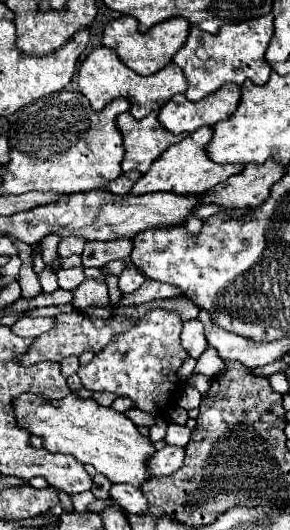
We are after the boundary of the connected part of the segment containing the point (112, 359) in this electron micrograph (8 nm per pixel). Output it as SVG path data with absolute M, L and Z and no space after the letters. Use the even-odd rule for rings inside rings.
M152 310L144 314L134 328L120 334L104 352L96 354L88 366L80 366L78 376L84 388L94 392L112 392L118 396L128 396L136 402L140 410L156 414L156 424L150 428L150 440L164 440L168 420L164 410L168 408L172 396L178 396L182 384L178 382L178 370L188 358L180 344L182 320L178 314L168 310Z

